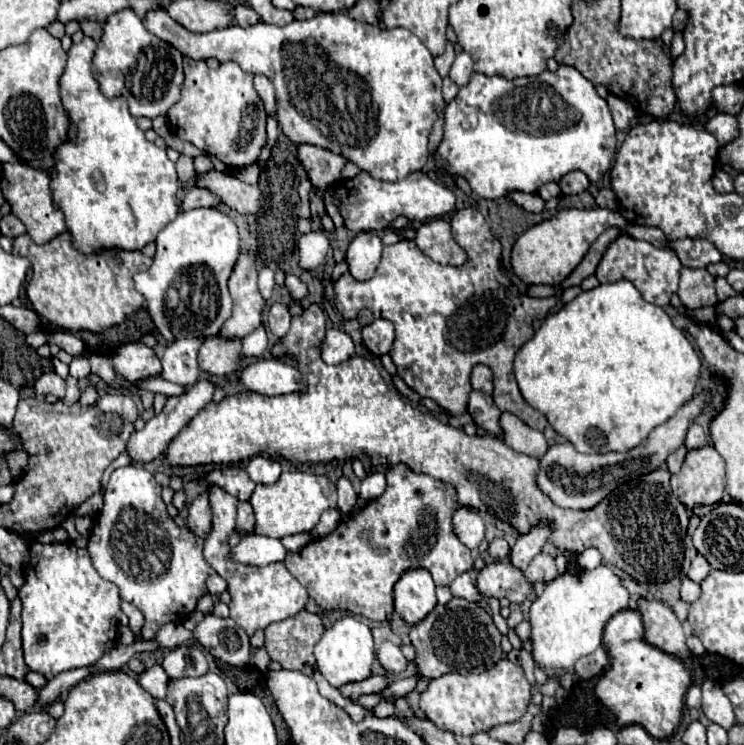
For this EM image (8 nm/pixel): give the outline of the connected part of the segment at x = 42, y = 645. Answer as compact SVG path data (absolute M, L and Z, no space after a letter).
M38 540L30 542L30 562L24 568L24 584L18 588L18 598L22 602L22 650L24 660L30 670L52 680L56 674L72 668L94 666L108 650L114 648L114 636L118 640L118 620L120 596L118 586L104 580L90 562L86 550L74 546L72 542L42 544Z

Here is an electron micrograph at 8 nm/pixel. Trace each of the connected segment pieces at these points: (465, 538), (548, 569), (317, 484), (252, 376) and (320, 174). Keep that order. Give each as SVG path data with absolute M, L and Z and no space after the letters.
M458 508L452 514L452 528L458 540L468 548L478 548L478 544L484 540L484 520L476 510Z
M538 554L532 564L528 566L528 570L524 572L524 576L528 578L528 582L550 582L558 576L558 570L556 570L556 564L554 564L554 558L548 556L548 554Z
M290 470L282 472L280 480L274 484L258 484L250 496L250 504L256 516L254 534L284 538L298 532L310 532L318 524L324 510L336 508L336 486L326 476Z
M266 358L244 366L240 372L240 382L246 390L252 390L262 396L280 396L304 388L300 372L294 366Z
M310 144L298 146L296 156L302 162L308 174L308 180L322 190L326 190L328 186L336 184L336 180L340 180L340 172L346 164L342 156L336 156L334 152L328 152Z

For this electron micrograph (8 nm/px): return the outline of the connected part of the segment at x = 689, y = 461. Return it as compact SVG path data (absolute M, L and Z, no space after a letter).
M712 446L690 450L682 470L672 476L672 492L686 508L720 502L724 488L724 460Z

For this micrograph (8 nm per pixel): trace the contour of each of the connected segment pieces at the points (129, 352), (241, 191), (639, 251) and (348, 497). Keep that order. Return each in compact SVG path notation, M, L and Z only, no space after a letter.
M130 342L124 344L114 356L112 362L116 370L130 382L148 378L148 376L158 376L162 372L160 358L152 348L148 348L142 342Z
M218 170L196 174L196 186L210 190L224 204L240 214L256 214L260 210L262 192L258 190L258 186L244 184L232 174L224 174Z
M622 234L608 246L606 254L602 256L598 270L596 270L596 278L600 282L616 282L616 280L626 278L632 284L636 284L636 288L640 290L644 300L652 300L652 304L668 306L672 294L676 294L676 290L678 290L680 260L672 250L656 248L648 242L642 242L628 234Z
M340 476L340 478L338 478L338 482L336 482L336 486L338 486L338 504L340 504L340 508L346 508L346 506L348 506L348 508L352 508L350 504L356 504L358 494L354 492L350 478Z

